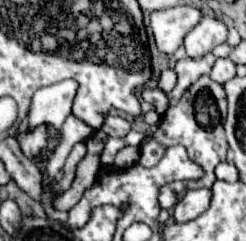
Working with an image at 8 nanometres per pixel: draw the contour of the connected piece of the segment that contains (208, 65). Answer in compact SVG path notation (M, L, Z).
M209 54L209 56L201 58L201 60L189 60L189 58L179 60L177 66L175 66L177 86L175 86L175 90L173 90L171 94L167 94L168 97L170 99L179 99L185 90L189 90L189 86L191 86L197 78L201 78L201 76L205 76L205 74L211 72L213 64L215 64L215 56L213 56L213 54Z

